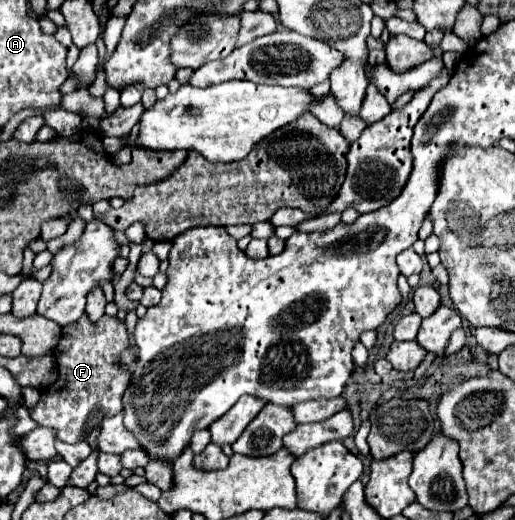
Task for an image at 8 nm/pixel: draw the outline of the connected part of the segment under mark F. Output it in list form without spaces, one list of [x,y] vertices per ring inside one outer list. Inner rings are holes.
[[[84,314],[78,322],[62,328],[62,338],[54,348],[58,362],[58,380],[40,394],[40,402],[30,410],[32,420],[38,426],[48,426],[56,432],[58,440],[76,444],[84,436],[84,424],[88,414],[102,408],[106,416],[122,412],[122,394],[130,384],[130,372],[120,368],[118,356],[128,348],[126,324],[118,318],[104,314],[96,324]]]

